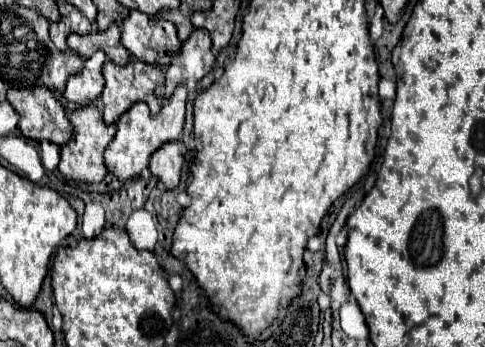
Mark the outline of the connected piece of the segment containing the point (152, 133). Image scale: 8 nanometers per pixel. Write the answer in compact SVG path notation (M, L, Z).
M186 84L178 86L174 90L174 94L164 102L162 110L156 116L150 114L150 110L144 102L136 102L134 106L130 106L118 118L118 122L116 122L118 132L116 132L114 140L110 142L110 146L104 152L108 170L114 172L120 180L128 180L128 178L138 176L144 168L148 168L148 160L160 144L180 138L182 126L184 126L184 104L186 104Z

